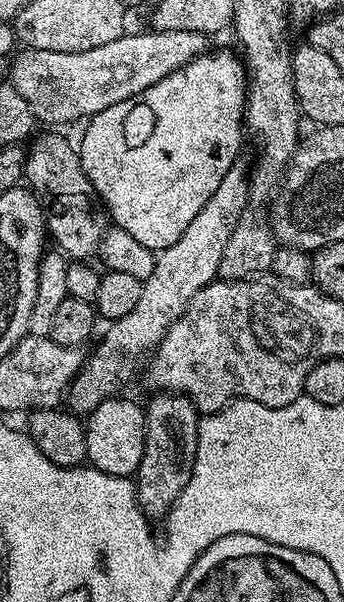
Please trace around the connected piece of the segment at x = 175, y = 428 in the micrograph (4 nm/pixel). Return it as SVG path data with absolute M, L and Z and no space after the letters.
M155 392L150 396L152 398L145 402L143 455L141 464L133 475L133 481L135 495L144 514L151 520L163 520L193 476L201 415L183 394Z

